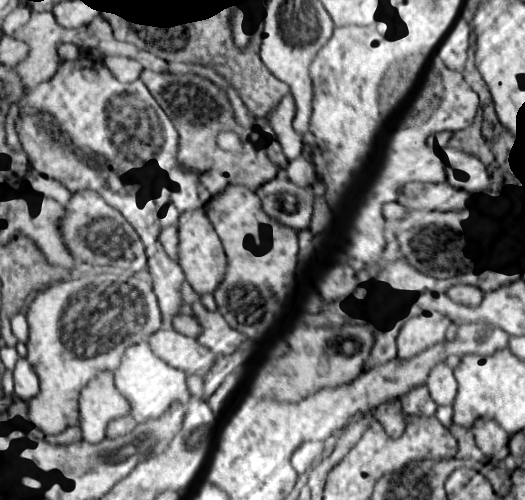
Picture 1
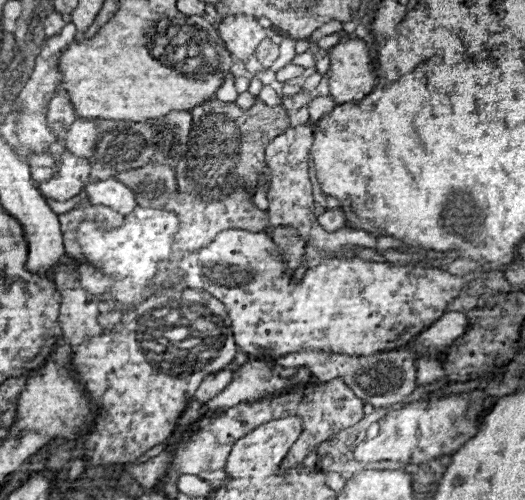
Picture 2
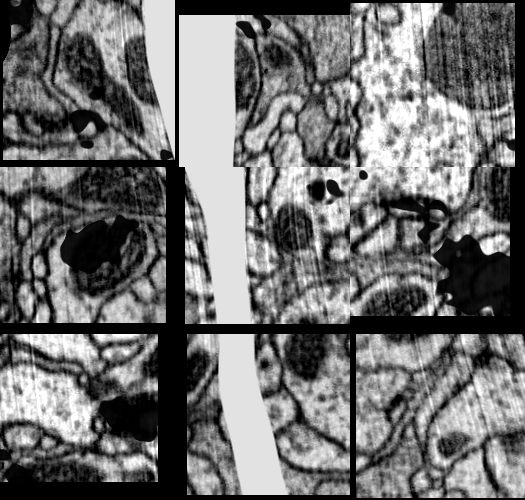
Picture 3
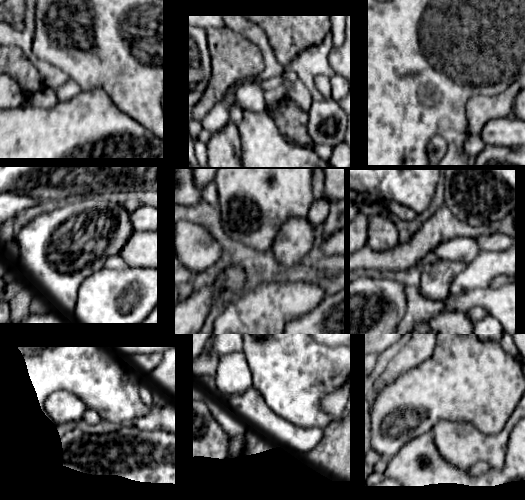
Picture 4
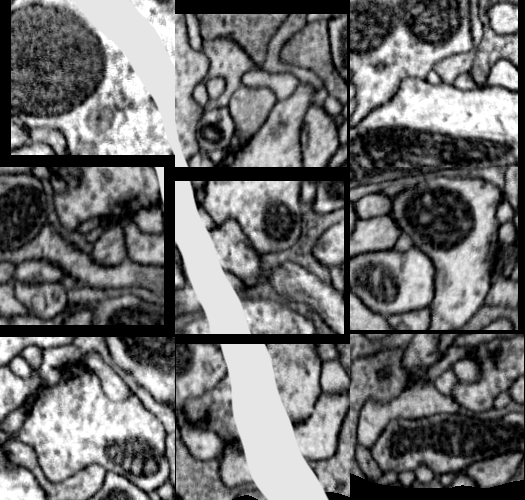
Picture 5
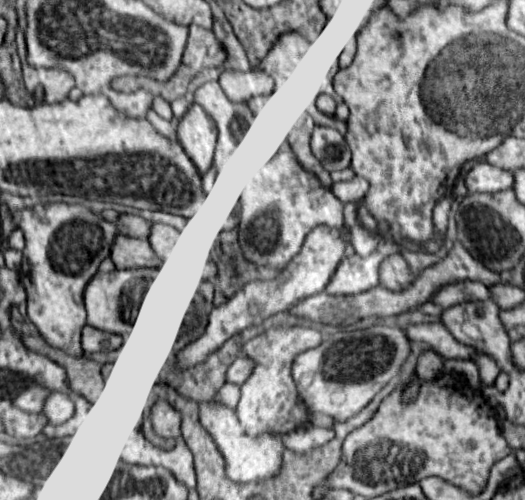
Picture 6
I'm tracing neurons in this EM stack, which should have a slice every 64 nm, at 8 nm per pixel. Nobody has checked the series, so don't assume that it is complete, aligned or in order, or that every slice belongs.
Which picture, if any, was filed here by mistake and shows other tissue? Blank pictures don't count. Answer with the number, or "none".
2

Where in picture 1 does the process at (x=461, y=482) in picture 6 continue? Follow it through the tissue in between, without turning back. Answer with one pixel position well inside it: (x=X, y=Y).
(x=376, y=455)

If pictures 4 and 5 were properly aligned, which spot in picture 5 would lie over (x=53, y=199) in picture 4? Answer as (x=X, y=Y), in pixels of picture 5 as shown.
(x=458, y=168)

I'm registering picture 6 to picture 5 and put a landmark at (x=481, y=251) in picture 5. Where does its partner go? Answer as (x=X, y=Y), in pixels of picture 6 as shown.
(x=40, y=280)

